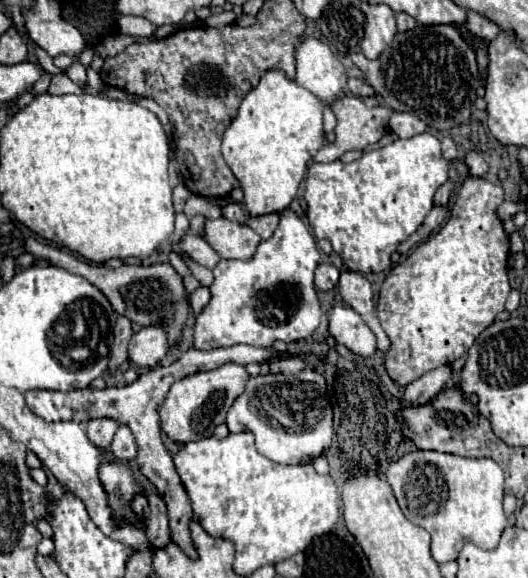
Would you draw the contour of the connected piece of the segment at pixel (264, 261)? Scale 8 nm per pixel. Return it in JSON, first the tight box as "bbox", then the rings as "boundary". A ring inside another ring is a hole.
{"bbox":[195,210,321,350],"boundary":[[[283,210],[277,230],[269,240],[259,242],[251,260],[221,260],[213,268],[215,280],[209,286],[211,300],[195,322],[195,348],[211,350],[235,344],[269,348],[275,340],[297,342],[309,338],[321,322],[319,298],[313,286],[313,272],[317,266],[319,266],[319,248],[305,220],[293,210]]]}

